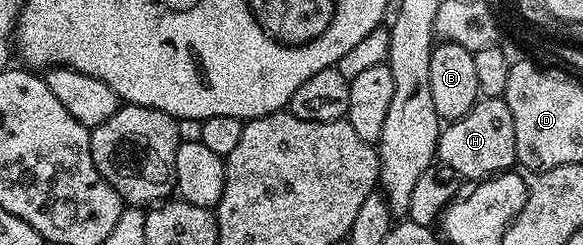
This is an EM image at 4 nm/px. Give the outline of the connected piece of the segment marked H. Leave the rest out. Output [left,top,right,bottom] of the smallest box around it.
[437,96,517,182]

